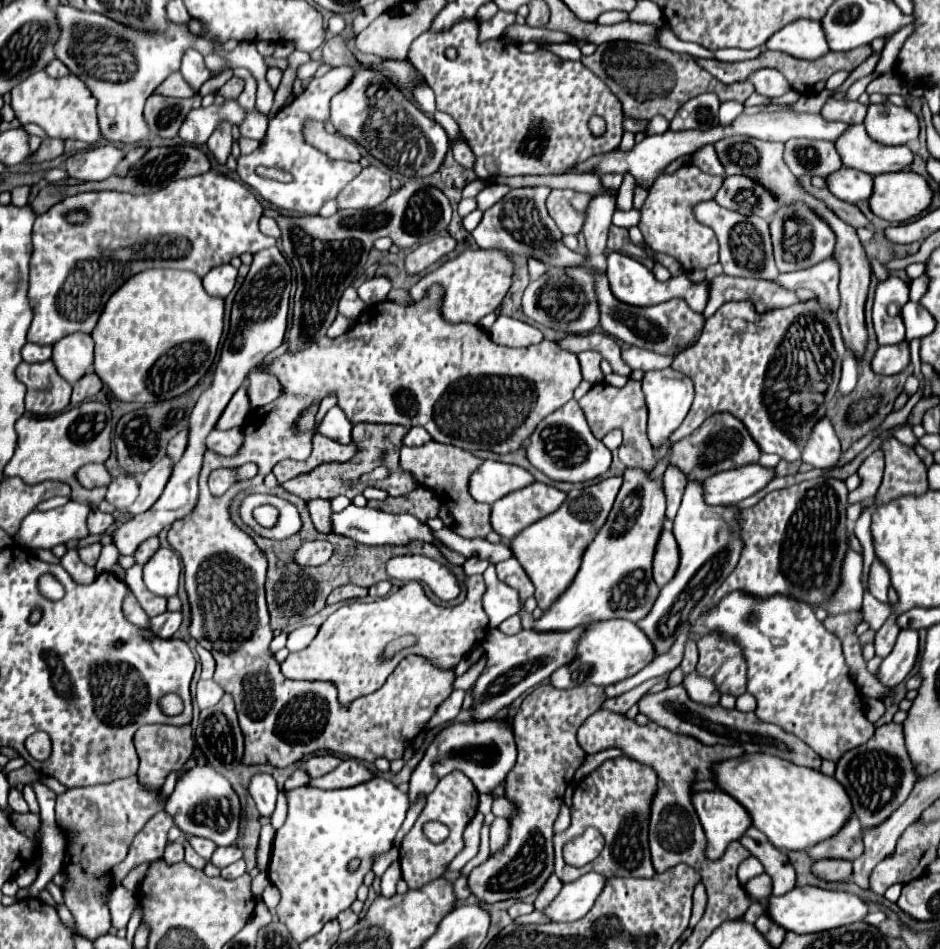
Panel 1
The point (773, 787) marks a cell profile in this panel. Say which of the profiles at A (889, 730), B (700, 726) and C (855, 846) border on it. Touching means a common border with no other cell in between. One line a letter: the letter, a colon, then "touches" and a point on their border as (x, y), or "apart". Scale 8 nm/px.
A: touches (846, 791)
B: touches (783, 759)
C: touches (832, 836)

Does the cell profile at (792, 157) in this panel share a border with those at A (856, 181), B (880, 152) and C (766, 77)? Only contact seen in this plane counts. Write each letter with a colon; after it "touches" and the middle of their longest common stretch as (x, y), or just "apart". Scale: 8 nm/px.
A: touches (835, 172)
B: touches (839, 154)
C: apart

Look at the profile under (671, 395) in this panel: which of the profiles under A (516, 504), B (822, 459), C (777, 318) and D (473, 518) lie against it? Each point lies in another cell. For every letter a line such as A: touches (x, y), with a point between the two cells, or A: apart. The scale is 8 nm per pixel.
A: apart
B: apart
C: touches (691, 403)
D: apart

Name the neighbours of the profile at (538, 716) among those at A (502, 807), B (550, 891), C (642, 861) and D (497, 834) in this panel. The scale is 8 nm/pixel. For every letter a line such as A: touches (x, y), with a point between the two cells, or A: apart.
A: touches (515, 804)
B: touches (543, 883)
C: touches (553, 853)
D: touches (506, 842)

